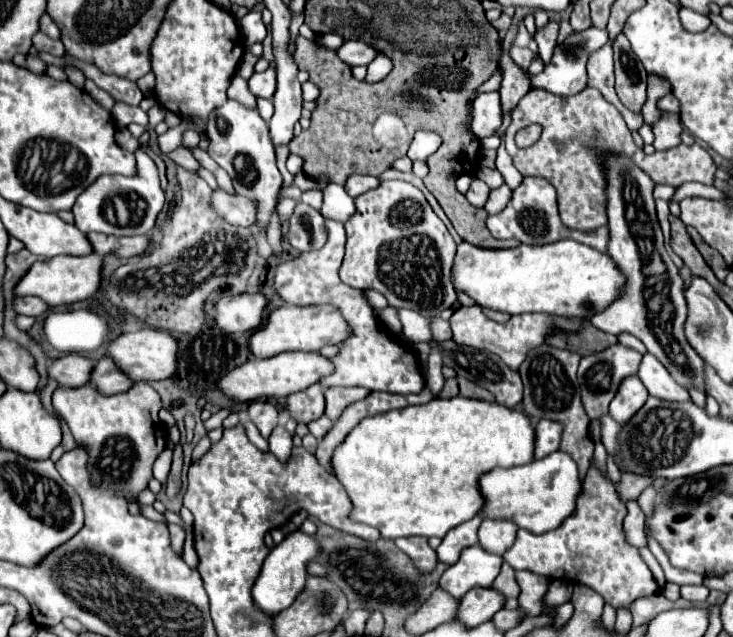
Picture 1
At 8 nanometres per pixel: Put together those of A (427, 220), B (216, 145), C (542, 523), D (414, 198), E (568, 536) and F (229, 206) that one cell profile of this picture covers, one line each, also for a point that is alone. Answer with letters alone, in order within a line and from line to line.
A D
B
C
E
F

